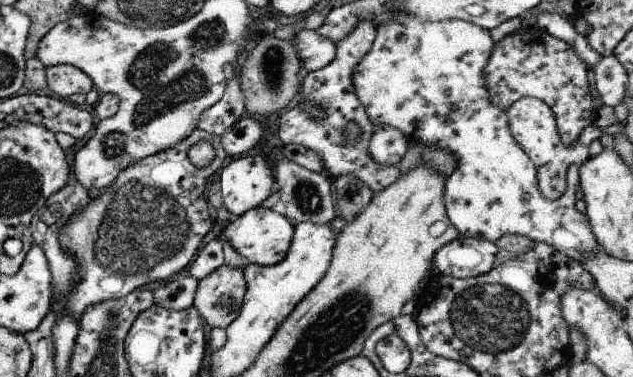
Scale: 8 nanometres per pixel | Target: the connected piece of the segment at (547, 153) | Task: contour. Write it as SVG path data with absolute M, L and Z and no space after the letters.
M522 97L507 109L509 129L517 145L532 159L537 170L540 192L550 200L558 200L566 190L567 172L573 165L580 166L590 157L589 147L580 141L565 145L558 134L556 117L552 109L534 97Z

